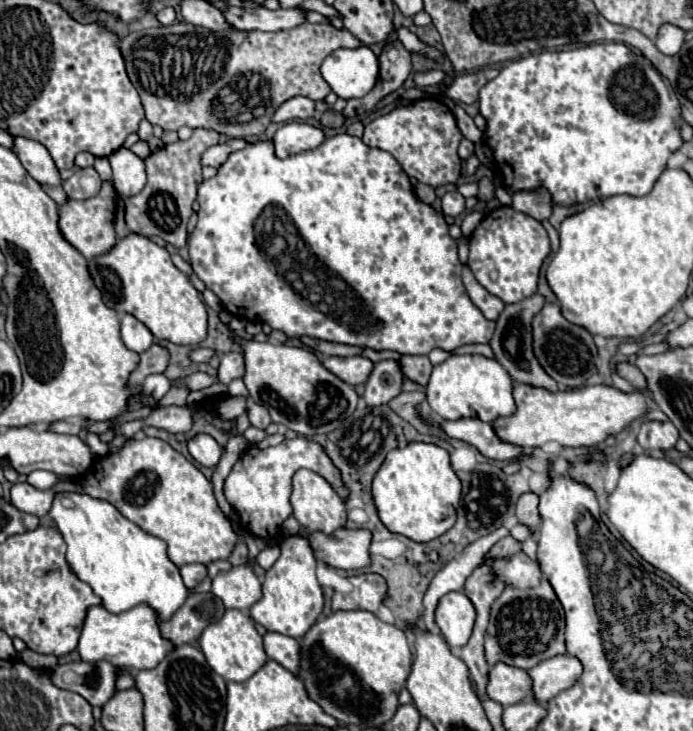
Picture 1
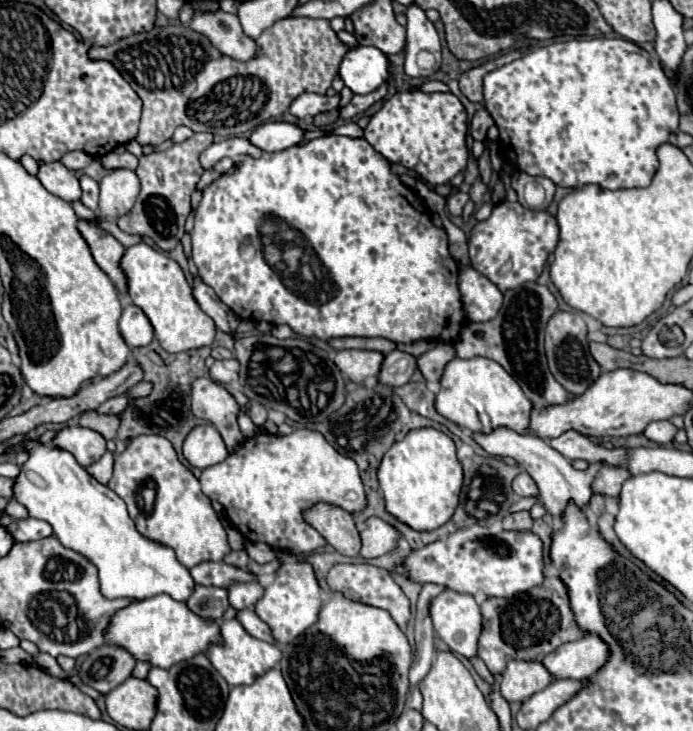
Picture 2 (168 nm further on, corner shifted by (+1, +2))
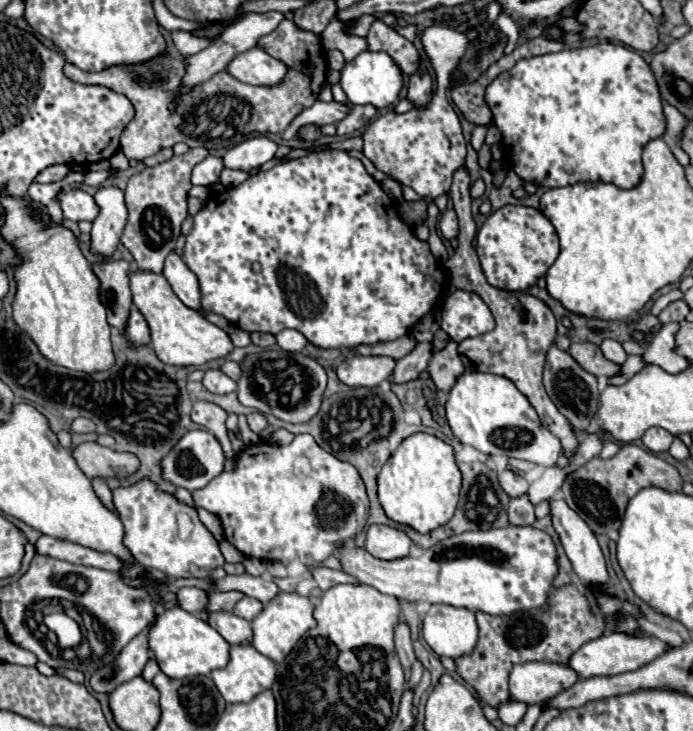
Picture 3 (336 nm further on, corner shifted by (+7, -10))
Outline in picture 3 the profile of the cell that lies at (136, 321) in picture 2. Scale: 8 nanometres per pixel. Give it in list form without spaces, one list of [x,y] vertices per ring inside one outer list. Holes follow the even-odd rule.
[[[132,306],[132,310],[130,310],[130,320],[128,320],[128,326],[126,326],[126,336],[136,346],[142,346],[142,344],[150,342],[148,324],[146,324],[144,316],[140,314],[140,310],[136,306]]]

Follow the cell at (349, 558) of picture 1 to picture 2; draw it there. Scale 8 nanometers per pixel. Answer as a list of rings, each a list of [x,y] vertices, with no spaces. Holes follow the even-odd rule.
[[[368,518],[366,520],[366,528],[360,530],[360,540],[362,540],[360,558],[370,560],[370,558],[384,556],[386,552],[396,548],[398,536],[400,534],[390,524],[386,524],[384,520]]]

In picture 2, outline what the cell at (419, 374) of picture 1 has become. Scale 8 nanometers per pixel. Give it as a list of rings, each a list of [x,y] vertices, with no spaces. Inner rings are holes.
[[[438,342],[432,350],[416,356],[416,364],[418,364],[418,370],[422,372],[424,380],[428,380],[428,382],[438,382],[440,376],[442,376],[444,366],[446,366],[454,356],[456,356],[456,352],[454,352],[454,346],[452,346],[452,344]]]

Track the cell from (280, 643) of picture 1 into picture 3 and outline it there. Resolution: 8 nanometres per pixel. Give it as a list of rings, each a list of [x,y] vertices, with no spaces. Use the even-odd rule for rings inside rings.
[[[208,612],[208,624],[230,644],[252,644],[250,622],[234,616],[232,612]]]

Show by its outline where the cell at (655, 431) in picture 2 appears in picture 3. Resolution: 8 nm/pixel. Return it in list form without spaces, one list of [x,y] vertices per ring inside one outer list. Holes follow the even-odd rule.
[[[648,428],[648,432],[644,432],[644,436],[642,436],[644,446],[652,452],[666,452],[670,448],[672,440],[674,440],[674,436],[664,428]]]

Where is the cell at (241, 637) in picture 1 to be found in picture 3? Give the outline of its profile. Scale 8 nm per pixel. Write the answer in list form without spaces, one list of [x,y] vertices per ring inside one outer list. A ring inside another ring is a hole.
[[[250,644],[232,646],[228,666],[214,670],[210,678],[226,702],[250,702],[260,692],[272,688],[276,680],[276,666]]]

